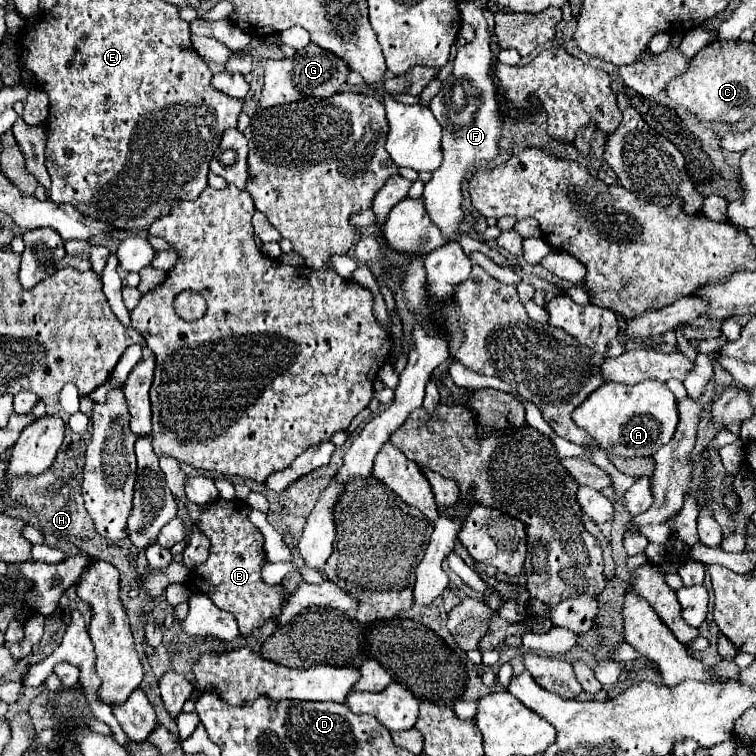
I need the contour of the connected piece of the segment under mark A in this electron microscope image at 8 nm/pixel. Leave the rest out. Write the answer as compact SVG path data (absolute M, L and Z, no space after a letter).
M644 381L636 385L604 383L590 397L586 397L586 401L574 411L572 419L610 455L652 457L672 439L678 425L678 411L676 397L660 381Z

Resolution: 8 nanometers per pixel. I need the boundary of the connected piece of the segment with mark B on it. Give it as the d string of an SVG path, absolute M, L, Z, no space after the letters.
M160 459L160 467L166 475L168 487L174 491L176 497L182 497L188 505L190 515L198 517L198 527L214 541L208 559L194 569L194 591L208 595L218 607L232 613L238 621L240 633L250 635L252 631L260 629L268 621L278 621L278 611L282 611L282 603L286 603L286 595L290 595L282 583L268 585L262 579L262 567L268 563L264 551L264 537L262 533L250 523L250 507L246 501L212 501L206 511L200 511L198 505L188 503L184 495L184 481L186 475L180 471L176 459Z

